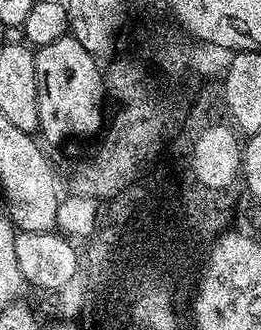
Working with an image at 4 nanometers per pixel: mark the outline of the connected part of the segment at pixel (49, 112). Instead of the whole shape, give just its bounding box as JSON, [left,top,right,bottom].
[35,33,105,143]

